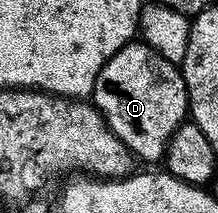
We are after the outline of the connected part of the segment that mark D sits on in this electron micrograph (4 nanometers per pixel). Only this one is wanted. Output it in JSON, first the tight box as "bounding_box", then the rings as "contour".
{"bounding_box":[91,42,189,162],"contour":[[[130,42],[123,45],[99,70],[97,81],[93,83],[91,103],[105,119],[105,125],[109,127],[109,131],[125,145],[132,155],[134,152],[141,160],[161,162],[165,159],[169,139],[173,137],[178,126],[186,123],[189,95],[178,65],[163,58],[149,44]]]}

